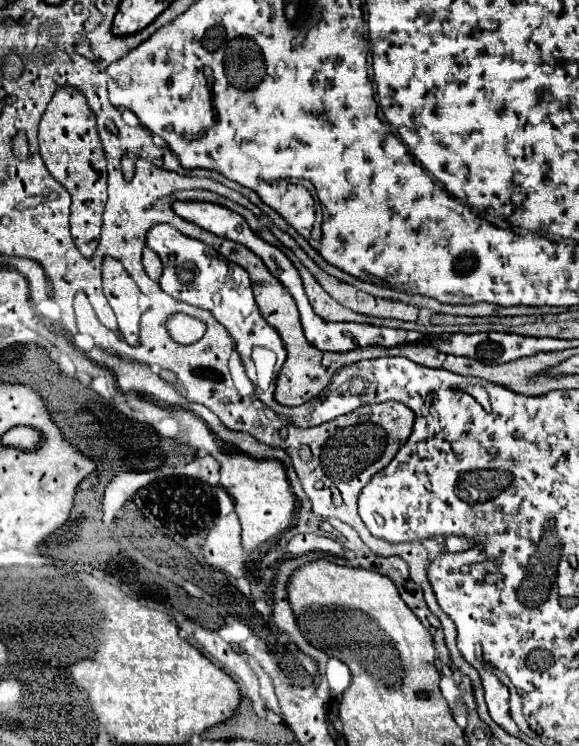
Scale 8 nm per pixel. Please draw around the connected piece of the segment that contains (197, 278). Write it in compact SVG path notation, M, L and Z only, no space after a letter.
M156 224L146 232L146 244L152 248L160 260L162 260L162 276L158 280L160 288L170 294L176 300L184 300L192 306L200 306L216 314L216 320L226 326L228 334L234 338L234 344L238 348L238 354L242 358L242 364L246 368L246 374L252 382L256 382L256 372L254 372L254 362L252 362L252 348L262 346L270 348L278 356L278 370L286 360L286 348L282 344L280 334L276 332L274 326L270 326L262 316L256 306L254 294L252 294L252 284L248 278L248 272L240 268L234 262L228 262L226 258L214 254L212 250L206 250L206 244L180 234L174 226L170 224Z

